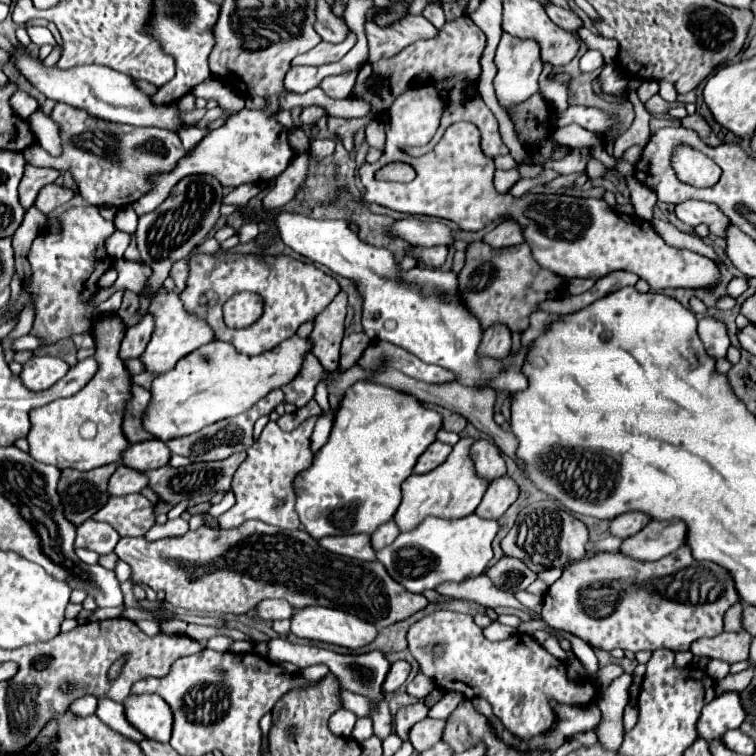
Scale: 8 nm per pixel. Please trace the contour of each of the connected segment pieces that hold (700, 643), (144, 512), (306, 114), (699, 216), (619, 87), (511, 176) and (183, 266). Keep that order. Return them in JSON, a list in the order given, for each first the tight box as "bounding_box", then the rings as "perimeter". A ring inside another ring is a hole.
[{"bounding_box":[690,630,752,664],"perimeter":[[[746,630],[722,632],[716,638],[696,640],[696,644],[692,644],[690,650],[694,656],[718,658],[718,660],[726,660],[726,662],[734,664],[734,662],[742,662],[748,658],[750,642],[752,642],[752,636]]]},{"bounding_box":[94,494,156,536],"perimeter":[[[128,494],[128,496],[122,496],[122,498],[112,496],[108,500],[108,504],[94,514],[94,520],[108,522],[120,536],[144,536],[156,524],[154,504],[144,494]]]},{"bounding_box":[300,106,324,124],"perimeter":[[[310,106],[310,108],[304,108],[304,110],[302,110],[300,120],[302,120],[304,124],[316,124],[316,120],[318,120],[322,114],[324,114],[324,110],[322,110],[322,108]]]},{"bounding_box":[674,200,730,236],"perimeter":[[[686,200],[676,204],[674,214],[678,216],[678,220],[690,226],[708,224],[714,236],[724,236],[724,228],[730,224],[730,220],[726,220],[726,216],[722,216],[722,212],[714,204],[700,200]]]},{"bounding_box":[598,66,628,96],"perimeter":[[[604,66],[598,82],[602,86],[602,92],[612,94],[612,96],[620,96],[624,92],[624,88],[628,86],[628,78],[620,76],[618,68],[614,68],[614,66]]]},{"bounding_box":[494,166,520,194],"perimeter":[[[518,166],[516,168],[510,168],[510,170],[496,170],[496,176],[494,176],[494,186],[498,192],[502,194],[508,194],[510,188],[520,180],[520,172],[518,172]]]},{"bounding_box":[170,258,188,290],"perimeter":[[[188,258],[178,260],[178,262],[172,266],[170,276],[174,278],[178,290],[184,290],[184,288],[186,288],[186,278],[188,278]]]}]

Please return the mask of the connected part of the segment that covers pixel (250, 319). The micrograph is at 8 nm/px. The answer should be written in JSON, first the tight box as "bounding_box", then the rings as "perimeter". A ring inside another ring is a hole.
{"bounding_box":[224,292,263,328],"perimeter":[[[238,292],[224,304],[224,322],[230,328],[252,326],[263,313],[263,302],[258,294]]]}

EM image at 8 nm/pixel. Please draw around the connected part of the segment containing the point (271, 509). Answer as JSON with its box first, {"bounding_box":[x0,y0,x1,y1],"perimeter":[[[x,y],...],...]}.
{"bounding_box":[218,416,316,528],"perimeter":[[[316,416],[308,418],[292,432],[282,432],[276,422],[268,422],[262,430],[262,436],[254,446],[248,450],[248,458],[240,464],[232,480],[232,492],[236,494],[236,504],[224,512],[218,522],[222,528],[238,528],[250,518],[260,522],[280,526],[280,528],[298,528],[300,520],[294,510],[296,502],[296,488],[294,478],[312,464],[310,452],[310,434],[314,430]]]}

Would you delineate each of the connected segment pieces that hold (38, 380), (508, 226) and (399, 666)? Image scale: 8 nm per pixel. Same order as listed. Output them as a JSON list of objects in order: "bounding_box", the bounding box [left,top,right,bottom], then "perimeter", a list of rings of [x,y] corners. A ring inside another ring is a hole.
[{"bounding_box":[20,356,70,392],"perimeter":[[[36,356],[24,364],[20,378],[28,390],[40,392],[54,386],[68,370],[70,366],[56,356]]]},{"bounding_box":[484,220,524,248],"perimeter":[[[504,220],[502,224],[498,224],[494,230],[490,230],[484,236],[484,242],[496,246],[496,248],[506,248],[506,246],[516,246],[524,242],[522,236],[522,226],[516,220]]]},{"bounding_box":[382,660,410,694],"perimeter":[[[402,660],[400,662],[394,662],[390,666],[390,670],[388,670],[388,676],[386,676],[384,684],[382,684],[382,692],[384,694],[396,692],[406,682],[408,674],[410,674],[410,664],[408,662],[402,662]]]}]

